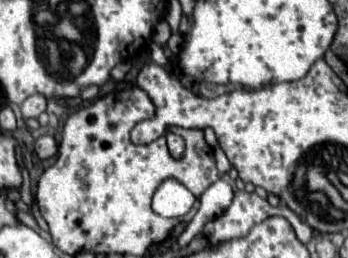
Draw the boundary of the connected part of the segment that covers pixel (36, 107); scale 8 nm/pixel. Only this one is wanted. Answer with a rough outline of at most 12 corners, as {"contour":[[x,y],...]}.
{"contour":[[32,95],[22,103],[26,119],[46,111],[44,95]]}

